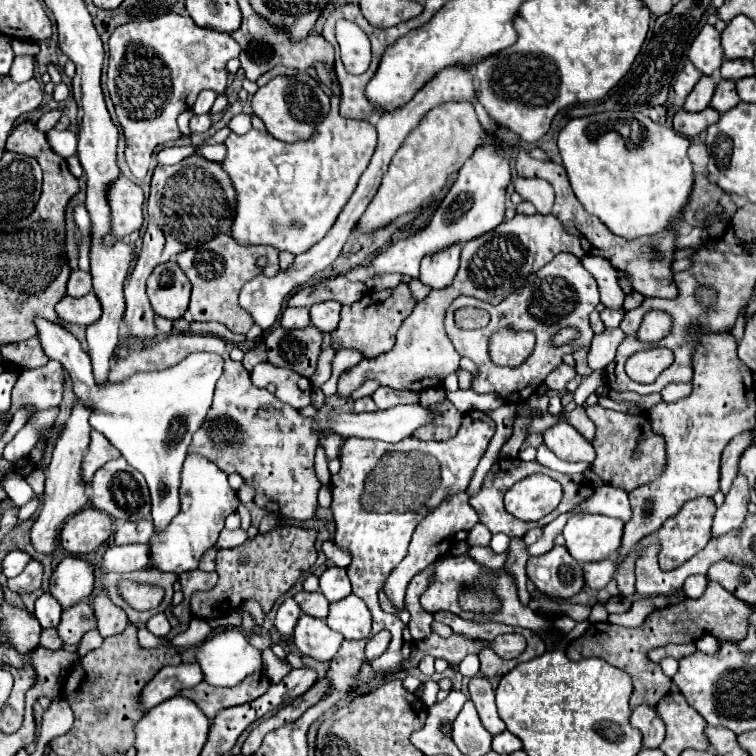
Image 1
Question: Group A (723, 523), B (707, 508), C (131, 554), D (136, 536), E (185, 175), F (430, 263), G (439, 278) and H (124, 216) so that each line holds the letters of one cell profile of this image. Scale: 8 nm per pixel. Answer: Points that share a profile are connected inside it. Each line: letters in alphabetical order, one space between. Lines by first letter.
A
B
C
D
E
F G
H

